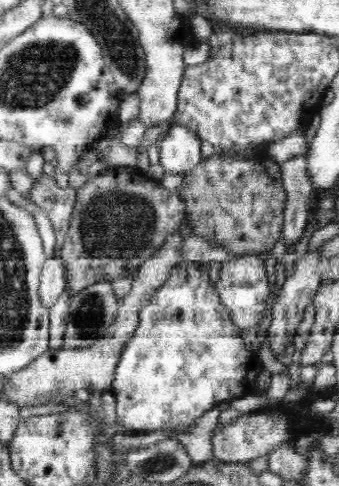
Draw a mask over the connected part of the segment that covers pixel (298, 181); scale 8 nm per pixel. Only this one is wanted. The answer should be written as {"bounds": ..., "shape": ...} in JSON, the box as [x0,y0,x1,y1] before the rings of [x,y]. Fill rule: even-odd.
{"bounds":[281,153,316,252],"shape":[[[306,153],[294,155],[281,163],[283,187],[288,202],[284,209],[284,240],[287,252],[294,252],[296,242],[301,239],[307,226],[311,196],[316,192],[314,183],[308,175],[308,157]],[[294,242],[296,242],[294,244]]]}

